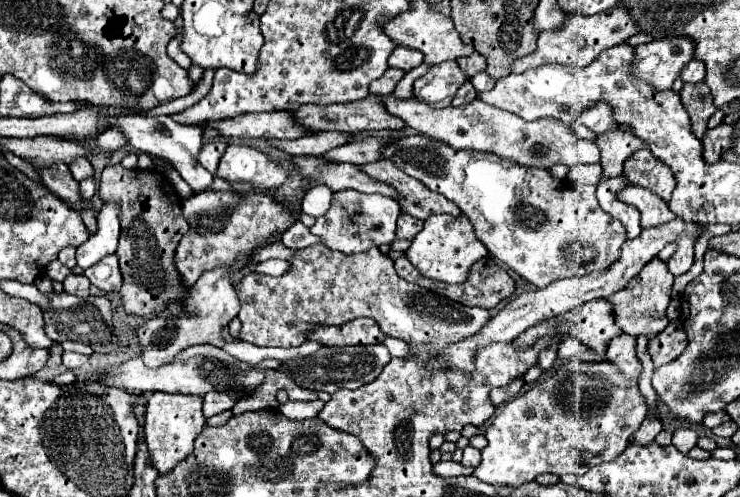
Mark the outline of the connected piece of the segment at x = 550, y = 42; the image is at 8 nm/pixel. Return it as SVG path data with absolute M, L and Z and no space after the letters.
M615 6L607 12L601 14L593 14L593 16L583 16L579 12L575 14L567 14L565 22L561 28L551 30L551 32L541 32L539 34L539 44L537 44L537 52L517 60L513 66L513 72L525 72L529 68L539 68L543 64L563 64L563 66L577 66L577 68L585 68L587 64L591 64L603 50L613 48L617 44L627 42L627 38L635 36L639 32L639 26L635 24L635 20L629 16L629 10L623 6Z

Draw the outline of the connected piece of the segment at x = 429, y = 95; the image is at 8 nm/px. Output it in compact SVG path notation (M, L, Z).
M443 62L431 66L425 76L415 80L415 96L429 106L445 108L451 104L455 92L467 78L463 76L457 62Z

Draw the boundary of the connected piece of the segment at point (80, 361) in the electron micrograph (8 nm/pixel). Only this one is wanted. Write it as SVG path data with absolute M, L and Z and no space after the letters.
M63 352L63 366L69 368L69 370L83 366L87 360L89 360L89 356L83 356L83 354L77 354L77 352Z

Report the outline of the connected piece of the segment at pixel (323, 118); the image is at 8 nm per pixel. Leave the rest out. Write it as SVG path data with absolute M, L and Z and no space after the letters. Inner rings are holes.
M369 94L363 100L351 102L351 104L329 104L329 106L317 106L317 104L305 104L303 108L299 108L299 112L293 112L295 120L299 124L303 124L305 128L311 128L313 132L327 132L327 130L339 130L339 132L361 132L361 130L383 130L383 128L391 128L391 130L401 130L405 128L403 120L391 116L387 112L387 108L383 108L385 104L379 100L379 96Z

